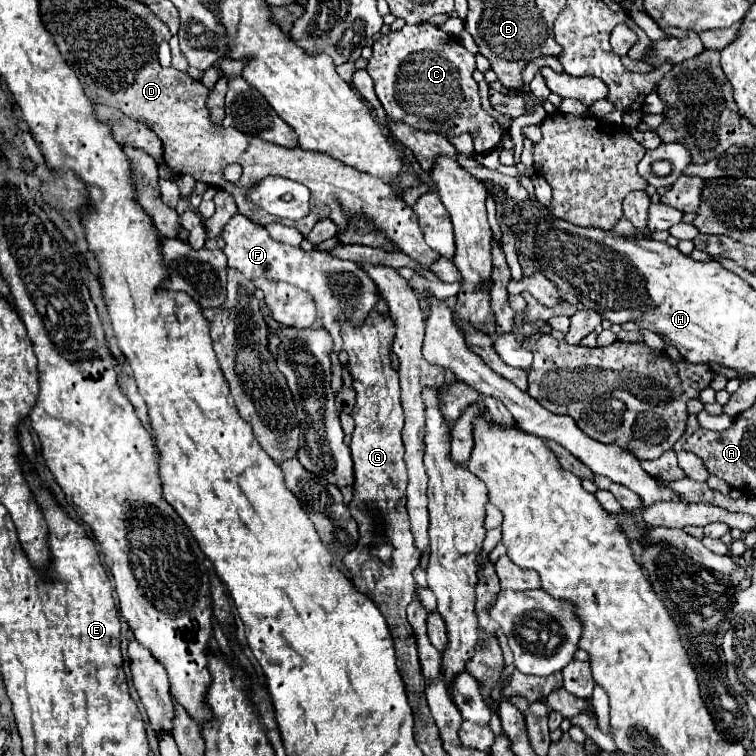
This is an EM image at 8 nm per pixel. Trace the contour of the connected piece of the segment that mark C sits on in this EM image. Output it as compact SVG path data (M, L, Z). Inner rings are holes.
M429 22L403 26L401 30L375 40L373 56L367 64L377 98L381 100L387 116L407 122L413 128L439 132L443 136L475 132L475 152L481 154L499 144L501 126L481 108L479 88L471 76L473 70L475 56L453 36Z

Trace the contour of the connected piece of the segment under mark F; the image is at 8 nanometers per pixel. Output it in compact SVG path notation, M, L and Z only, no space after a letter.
M235 214L227 222L221 238L227 244L225 254L229 258L229 266L243 272L249 280L263 276L269 280L281 280L293 284L309 292L315 298L317 316L323 328L329 330L333 336L335 352L339 352L343 344L339 330L345 318L351 318L353 324L361 324L365 316L373 310L377 300L381 298L373 280L369 280L369 276L365 276L365 272L361 272L361 268L355 262L333 258L329 252L317 252L317 250L305 252L295 246L283 246L275 242L263 226L257 226L243 214Z

